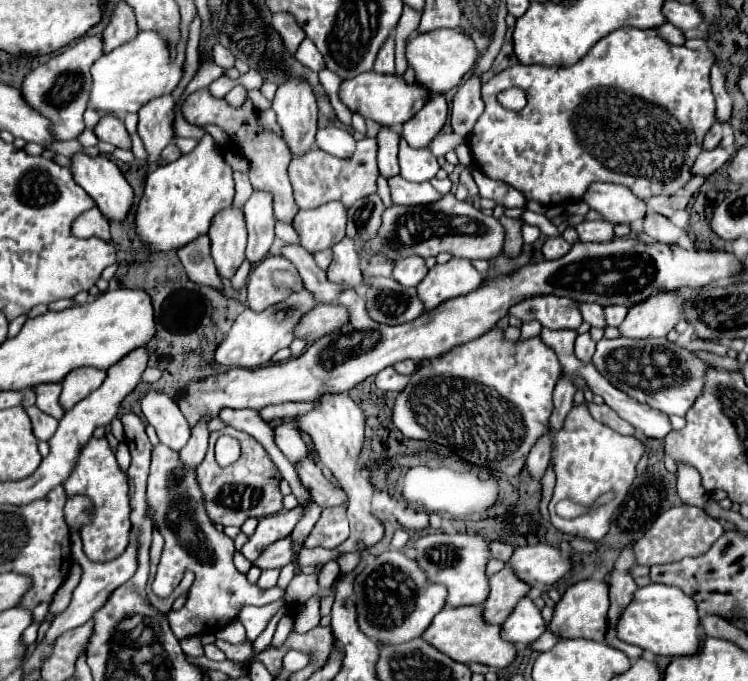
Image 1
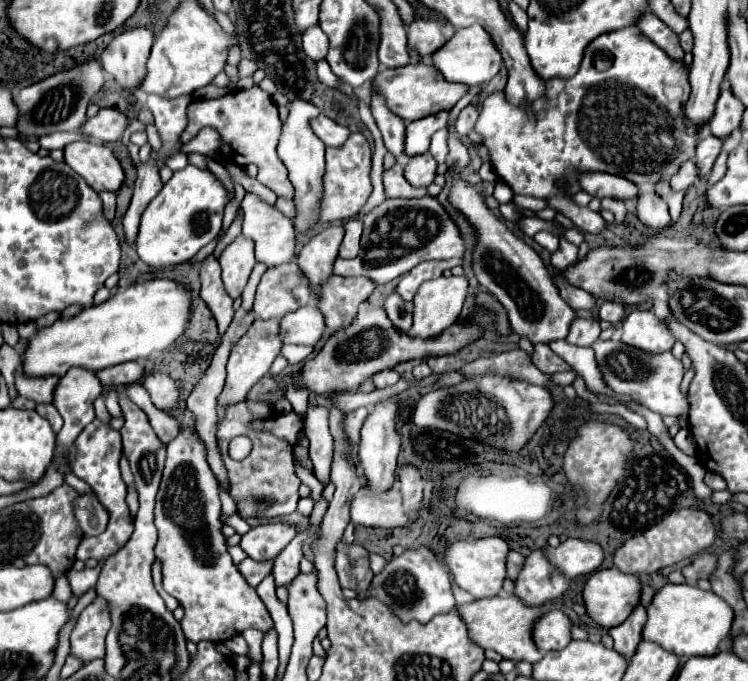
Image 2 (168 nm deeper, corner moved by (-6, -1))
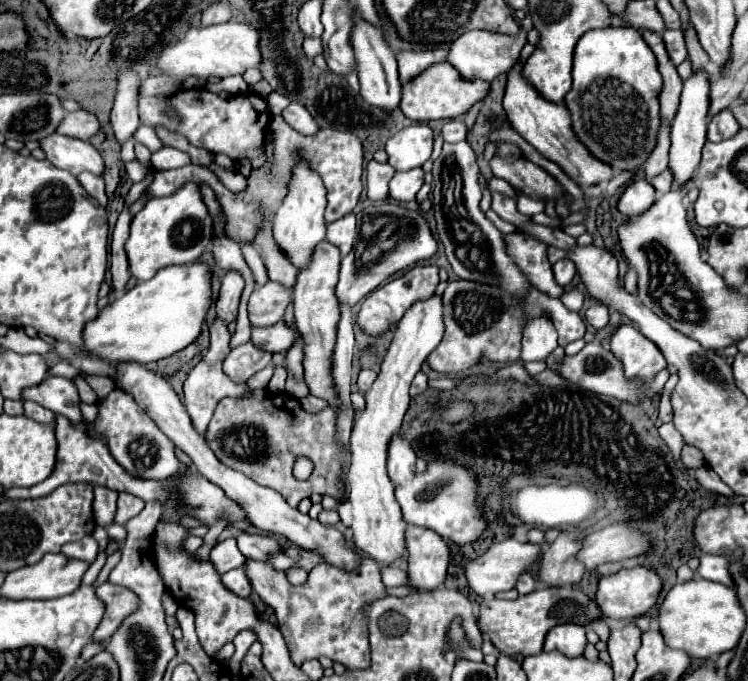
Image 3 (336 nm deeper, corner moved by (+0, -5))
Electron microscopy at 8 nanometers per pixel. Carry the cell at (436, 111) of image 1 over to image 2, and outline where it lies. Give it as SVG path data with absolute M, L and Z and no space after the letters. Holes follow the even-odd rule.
M439 111L433 115L427 115L423 119L411 121L407 125L407 137L405 137L405 153L407 155L419 155L429 151L431 135L439 129L447 129L449 123L449 111Z

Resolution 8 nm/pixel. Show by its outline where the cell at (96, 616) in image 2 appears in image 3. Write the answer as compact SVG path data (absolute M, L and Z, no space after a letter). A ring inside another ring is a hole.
M103 583L97 587L97 595L101 599L105 599L105 615L103 615L103 621L101 621L101 627L97 627L95 631L95 641L105 641L109 639L109 635L113 635L119 625L131 615L137 611L139 607L139 597L123 587L123 585L115 585L115 583Z

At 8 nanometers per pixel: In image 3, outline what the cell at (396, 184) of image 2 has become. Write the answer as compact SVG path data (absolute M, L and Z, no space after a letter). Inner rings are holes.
M369 161L367 165L367 197L371 201L383 201L389 197L389 179L395 175L387 163Z

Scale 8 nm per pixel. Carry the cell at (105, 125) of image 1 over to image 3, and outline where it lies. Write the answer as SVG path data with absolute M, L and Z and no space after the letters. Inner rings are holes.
M79 109L79 111L67 111L63 121L57 127L57 133L67 135L67 137L77 137L87 141L89 137L93 137L99 131L99 121L95 119L95 115Z

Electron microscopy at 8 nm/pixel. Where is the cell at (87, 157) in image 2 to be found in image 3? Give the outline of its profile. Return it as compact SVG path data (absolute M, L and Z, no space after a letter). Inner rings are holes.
M53 133L41 139L39 147L43 149L47 161L73 175L79 175L83 171L93 171L95 175L103 173L103 159L89 141Z

